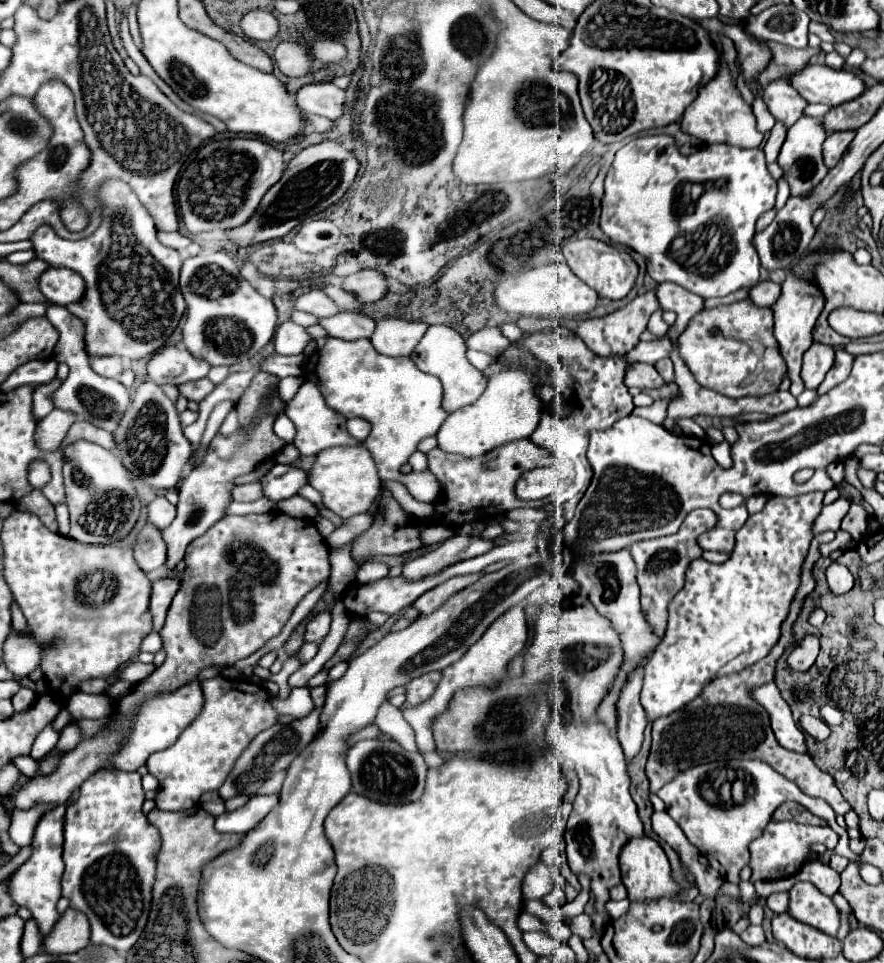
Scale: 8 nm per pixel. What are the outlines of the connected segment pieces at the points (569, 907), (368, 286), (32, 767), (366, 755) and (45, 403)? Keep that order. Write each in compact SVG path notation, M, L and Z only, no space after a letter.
M582 889L574 901L564 904L561 909L562 921L569 924L569 920L575 916L583 913L585 905L590 900L590 893L587 889Z
M361 270L345 276L341 288L345 292L351 292L359 302L375 302L387 292L383 274L375 270Z
M17 756L13 758L13 764L19 768L21 774L25 774L27 778L33 778L37 774L37 762L31 756Z
M361 740L347 752L347 768L353 780L353 792L363 794L371 800L385 804L413 802L421 798L425 788L427 764L421 754L403 750L397 742L379 742L379 740Z
M55 378L51 384L45 384L45 386L37 386L35 388L35 394L33 394L33 418L35 420L41 420L45 418L51 410L53 410L53 402L51 402L51 392L57 390L61 384L59 378Z

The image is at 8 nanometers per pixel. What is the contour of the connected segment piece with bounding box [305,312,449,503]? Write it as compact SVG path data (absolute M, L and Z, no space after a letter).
M337 312L329 318L319 318L319 326L323 326L333 338L329 338L321 350L307 358L305 380L313 380L317 384L327 406L335 412L343 412L345 418L359 416L371 422L373 428L367 450L377 464L381 480L399 481L416 500L433 503L441 493L440 483L435 475L430 471L406 475L399 472L399 468L417 450L417 444L423 438L437 434L437 430L449 416L441 408L441 380L437 376L423 374L411 358L391 358L379 354L367 340L375 330L375 322L365 314Z

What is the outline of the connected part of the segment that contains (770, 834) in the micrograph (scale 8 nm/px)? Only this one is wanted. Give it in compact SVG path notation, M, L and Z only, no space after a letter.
M769 822L763 834L751 842L751 882L763 880L765 876L793 876L803 862L807 860L809 846L811 844L825 844L829 850L833 850L839 842L839 834L833 832L829 826L805 826L795 822Z

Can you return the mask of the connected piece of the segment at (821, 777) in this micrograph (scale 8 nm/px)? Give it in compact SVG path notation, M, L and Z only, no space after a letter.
M823 532L811 540L807 560L803 562L799 592L795 594L789 615L781 624L781 636L779 636L777 644L771 648L771 652L761 661L742 671L741 674L715 678L711 684L707 684L703 688L703 692L695 700L691 700L691 704L683 706L677 712L661 716L659 720L653 722L653 744L651 744L651 754L649 754L647 770L645 770L647 778L651 782L651 792L657 792L661 786L671 782L675 774L679 774L691 766L697 766L697 764L715 762L715 760L731 760L731 758L757 758L757 760L767 762L769 766L773 766L785 778L793 780L809 796L827 800L836 814L844 816L847 829L858 827L859 817L851 810L847 800L841 796L839 788L835 786L835 780L827 772L819 770L809 754L793 752L793 750L779 746L771 732L767 712L749 698L751 688L774 681L776 662L784 653L785 648L791 644L791 638L793 638L792 632L790 632L793 628L791 623L798 618L799 610L803 607L803 600L808 597L809 592L814 590L816 585L814 578L811 578L811 568L819 560L817 546L821 542L831 542L833 538L835 538L835 532Z

